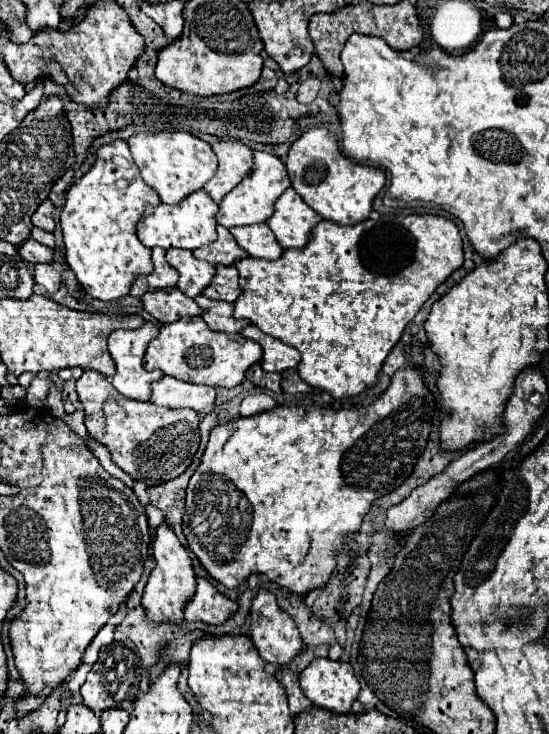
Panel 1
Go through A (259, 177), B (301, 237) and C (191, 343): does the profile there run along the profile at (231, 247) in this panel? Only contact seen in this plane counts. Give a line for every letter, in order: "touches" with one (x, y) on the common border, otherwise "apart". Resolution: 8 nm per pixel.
A: touches (224, 226)
B: apart
C: apart

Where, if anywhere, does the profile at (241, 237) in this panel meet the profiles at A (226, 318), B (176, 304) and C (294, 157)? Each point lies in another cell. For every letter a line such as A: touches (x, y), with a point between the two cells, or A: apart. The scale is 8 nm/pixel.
A: apart
B: apart
C: apart

